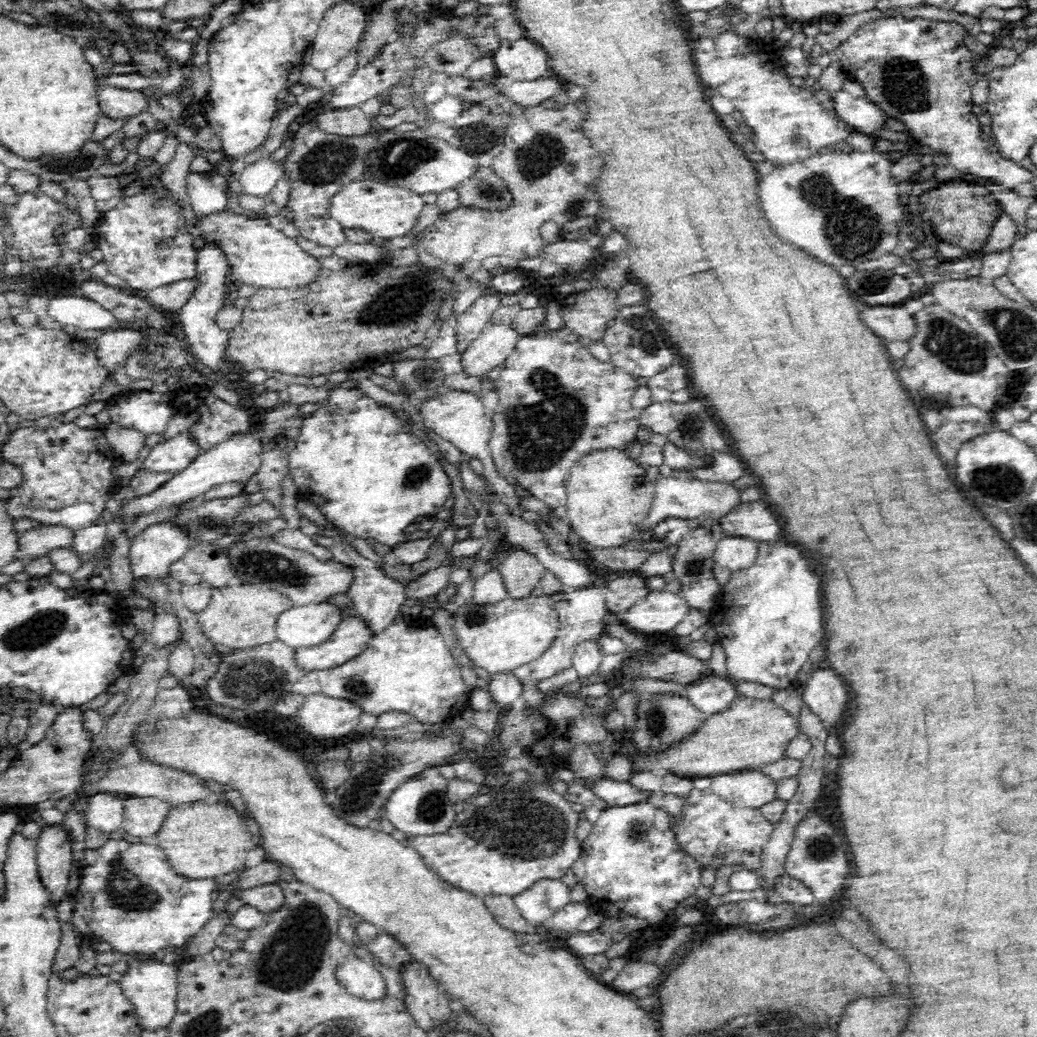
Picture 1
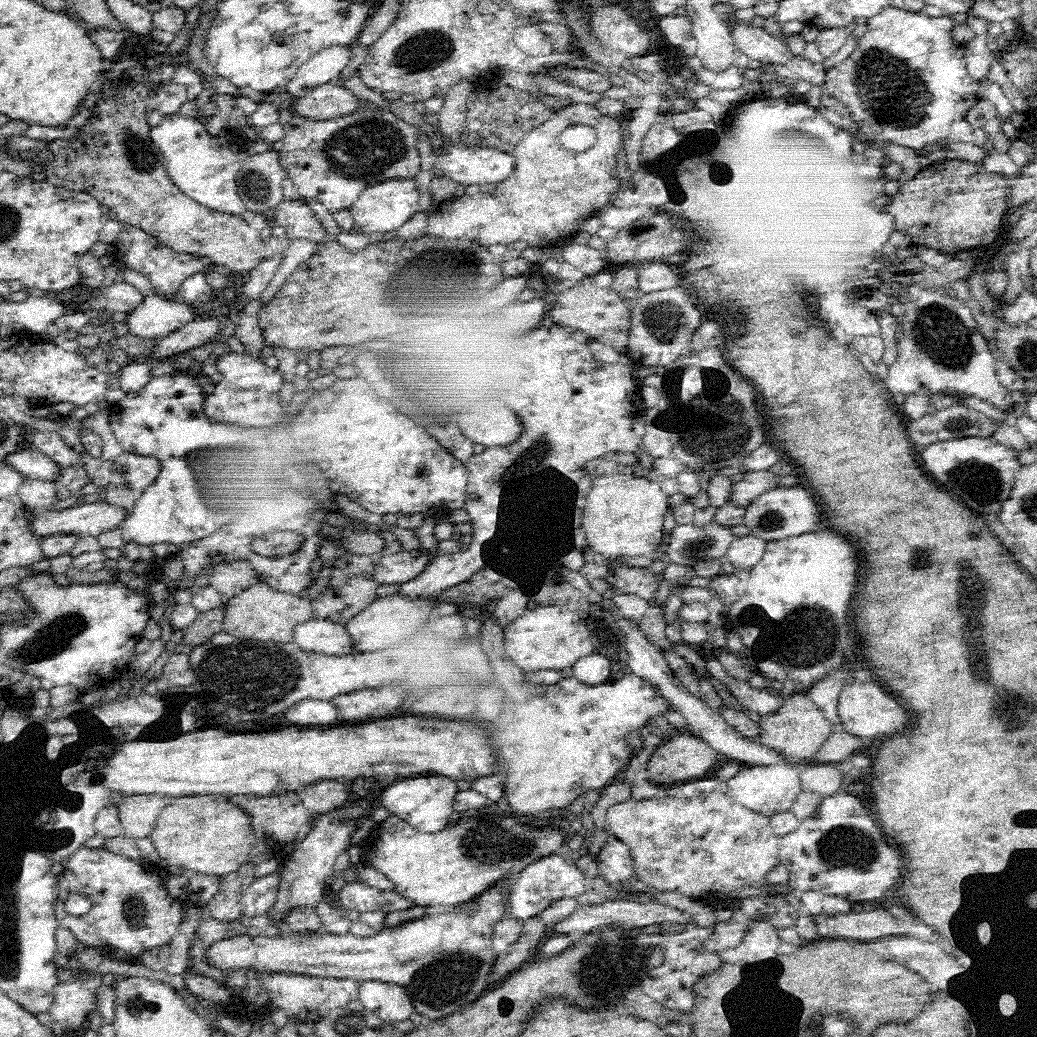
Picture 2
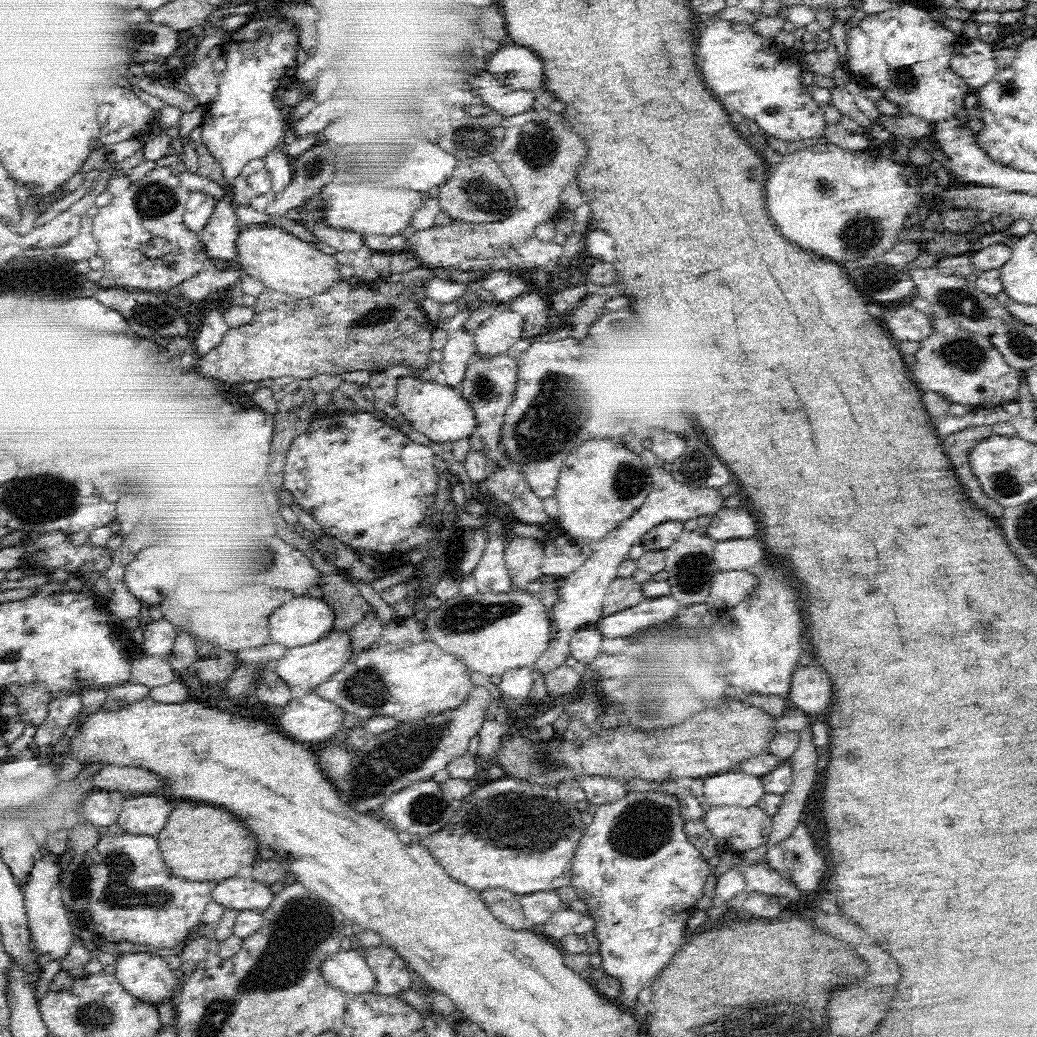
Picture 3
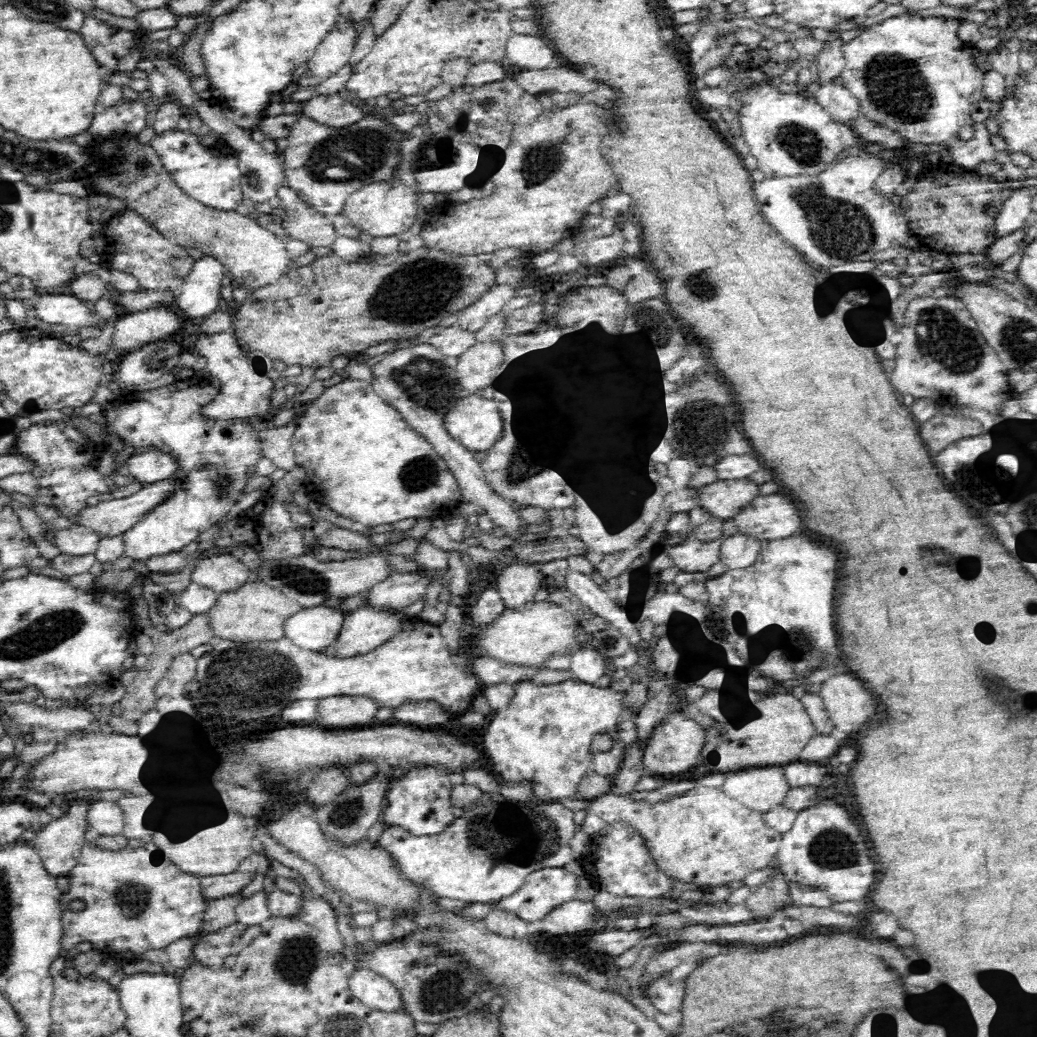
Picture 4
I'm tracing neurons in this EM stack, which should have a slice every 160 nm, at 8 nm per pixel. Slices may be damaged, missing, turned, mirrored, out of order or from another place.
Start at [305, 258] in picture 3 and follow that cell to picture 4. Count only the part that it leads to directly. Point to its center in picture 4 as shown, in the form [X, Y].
[255, 258]

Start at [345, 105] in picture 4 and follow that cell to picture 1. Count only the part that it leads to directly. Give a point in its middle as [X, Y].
[352, 123]

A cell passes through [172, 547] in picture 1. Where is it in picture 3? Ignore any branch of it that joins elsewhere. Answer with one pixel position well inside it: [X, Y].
[151, 578]

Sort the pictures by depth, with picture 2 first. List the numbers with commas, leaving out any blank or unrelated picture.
2, 4, 1, 3

